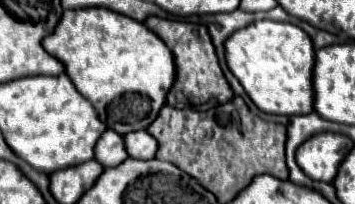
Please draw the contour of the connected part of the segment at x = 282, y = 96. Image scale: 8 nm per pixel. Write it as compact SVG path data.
M254 21L226 41L226 59L248 97L264 113L306 115L314 111L314 45L300 27L278 21Z

